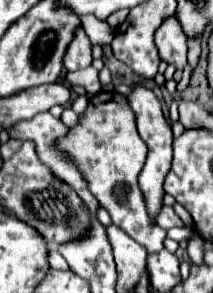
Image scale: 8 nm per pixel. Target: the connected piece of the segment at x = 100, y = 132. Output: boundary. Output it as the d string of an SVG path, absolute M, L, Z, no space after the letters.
M116 91L96 93L86 111L80 115L78 125L74 125L66 137L60 137L58 149L62 149L62 153L66 153L78 167L82 177L86 177L90 193L98 199L100 207L110 213L116 227L144 245L148 253L158 253L164 249L166 231L150 223L142 191L138 187L138 173L146 159L146 143L136 131L136 117L124 95Z

